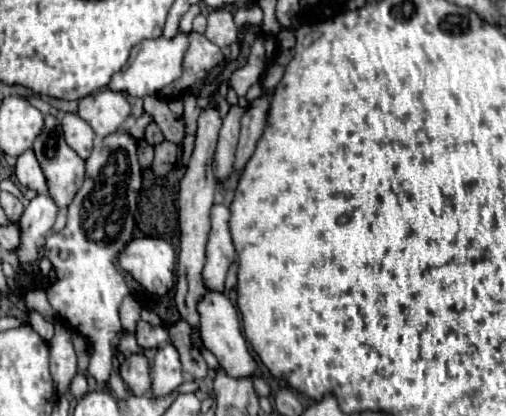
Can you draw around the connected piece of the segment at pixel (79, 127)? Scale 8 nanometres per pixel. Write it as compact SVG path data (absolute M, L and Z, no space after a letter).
M65 114L61 124L63 124L65 142L79 154L79 158L87 160L93 148L93 138L95 138L93 128L77 114Z

